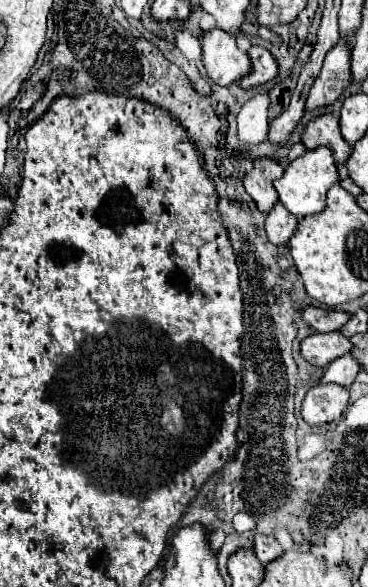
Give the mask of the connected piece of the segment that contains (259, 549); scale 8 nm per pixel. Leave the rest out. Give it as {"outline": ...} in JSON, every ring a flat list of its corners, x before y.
{"outline":[[256,534,256,538,254,538,254,552,256,552,256,556,258,556,258,560,262,562,264,568,272,560,276,560,276,558,280,558,284,554,282,546,272,536,264,536,264,534]]}

